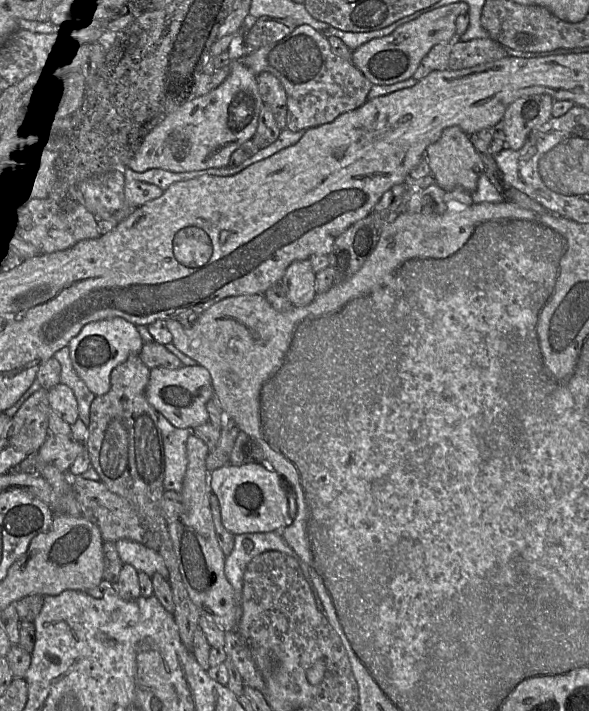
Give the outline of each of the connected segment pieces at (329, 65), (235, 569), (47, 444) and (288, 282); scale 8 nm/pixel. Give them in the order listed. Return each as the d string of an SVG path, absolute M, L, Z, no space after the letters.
M307 24L298 25L292 33L277 42L260 47L256 50L244 50L244 55L241 56L240 60L254 74L258 75L261 72L269 72L281 82L287 95L286 129L292 132L297 132L303 129L309 129L332 122L340 114L362 106L367 101L367 95L373 85L349 60L345 60L333 53L327 37Z
M280 531L242 533L235 535L234 539L234 549L225 560L225 574L234 589L235 618L239 623L242 616L244 572L250 561L269 550L282 552L298 562L302 559L284 540Z
M49 434L47 439L44 441L44 443L41 445L39 450L36 453L32 453L28 455L15 469L12 469L11 471L20 471L30 474L39 474L42 470L42 468L46 464L51 464L58 468L61 472L68 473L69 468L75 461L75 459L85 450L84 442L78 442L74 439L72 439L69 436L64 435L54 435Z
M309 259L294 261L286 268L280 284L292 306L306 306L314 300L315 275Z

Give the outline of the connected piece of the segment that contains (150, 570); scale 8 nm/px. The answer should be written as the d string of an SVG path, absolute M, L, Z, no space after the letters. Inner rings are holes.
M128 539L118 540L115 544L123 564L132 565L137 572L144 572L150 577L158 573L168 580L169 571L157 551Z

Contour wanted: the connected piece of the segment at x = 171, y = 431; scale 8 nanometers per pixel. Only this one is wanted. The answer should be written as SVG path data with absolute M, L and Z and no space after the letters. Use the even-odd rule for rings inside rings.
M161 414L158 415L158 424L164 440L164 489L181 493L188 465L187 439L192 429L177 428Z

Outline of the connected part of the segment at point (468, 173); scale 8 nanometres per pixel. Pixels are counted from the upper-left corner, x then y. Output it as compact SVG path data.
M458 126L445 128L440 138L426 148L424 158L430 166L431 175L435 178L437 185L445 191L462 187L472 193L477 188L479 175L484 174L484 164L470 136Z

